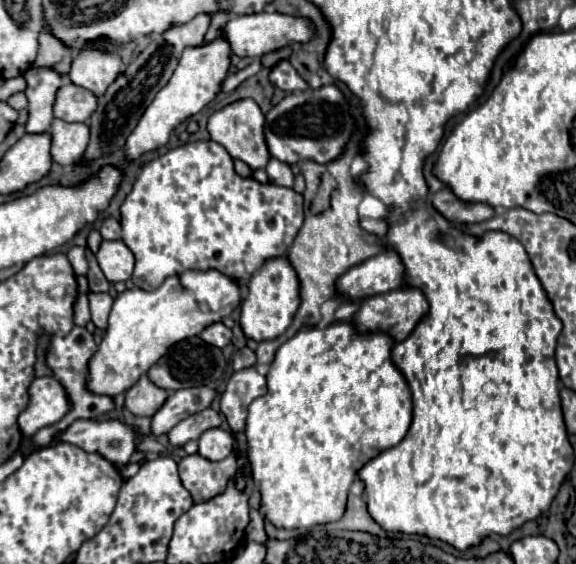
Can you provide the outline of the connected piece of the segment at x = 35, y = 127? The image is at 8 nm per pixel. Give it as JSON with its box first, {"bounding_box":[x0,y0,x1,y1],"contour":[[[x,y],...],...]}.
{"bounding_box":[24,67,64,133],"contour":[[[30,67],[24,73],[26,79],[26,97],[28,97],[28,133],[44,133],[50,129],[50,123],[54,119],[54,101],[56,91],[64,83],[64,75],[50,67]]]}

